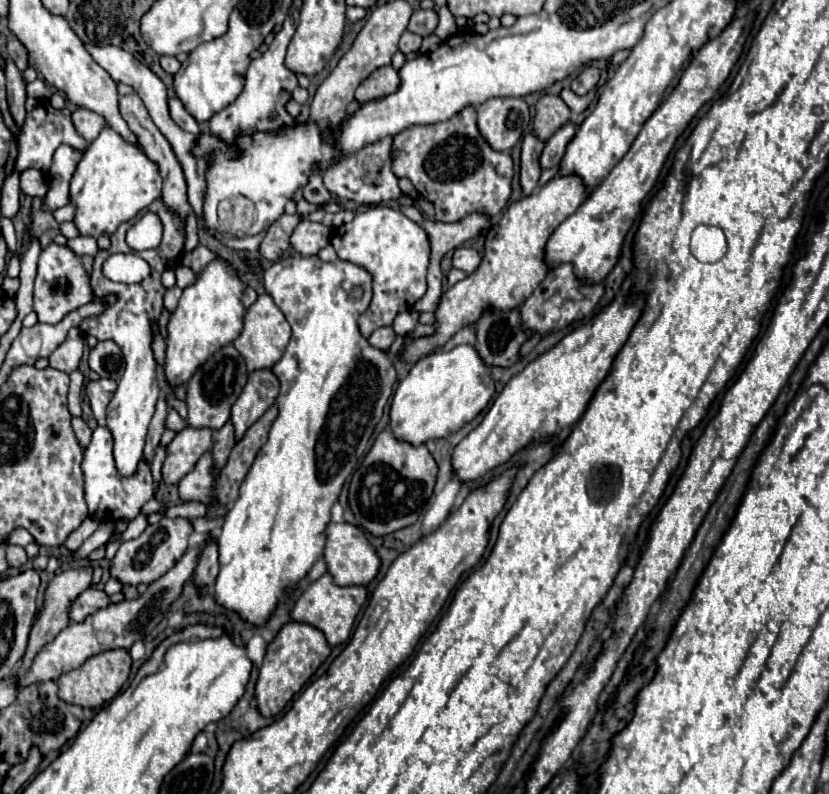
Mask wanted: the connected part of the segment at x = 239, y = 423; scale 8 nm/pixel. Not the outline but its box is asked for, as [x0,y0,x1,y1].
[230,369,280,441]

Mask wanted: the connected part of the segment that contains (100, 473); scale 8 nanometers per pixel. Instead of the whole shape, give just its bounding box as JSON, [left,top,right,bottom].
[82,427,154,523]

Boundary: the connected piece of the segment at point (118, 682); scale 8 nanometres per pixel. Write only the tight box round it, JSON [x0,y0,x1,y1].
[58,649,130,707]

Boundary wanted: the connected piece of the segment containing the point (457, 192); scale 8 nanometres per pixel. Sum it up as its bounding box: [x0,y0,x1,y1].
[394,107,514,223]

